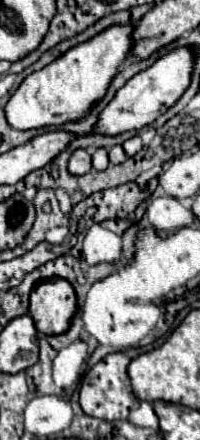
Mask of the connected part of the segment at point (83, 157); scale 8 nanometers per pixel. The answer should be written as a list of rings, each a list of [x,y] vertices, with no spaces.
[[[75,150],[69,158],[69,172],[73,176],[83,176],[91,170],[91,156],[85,150]]]

